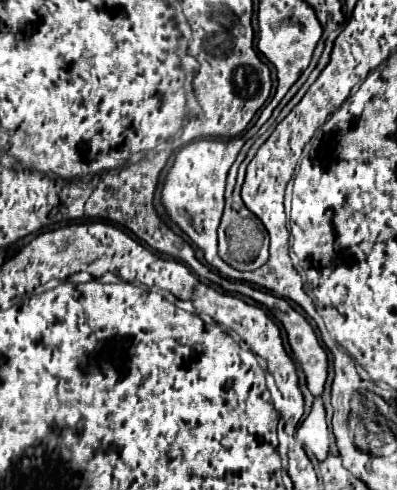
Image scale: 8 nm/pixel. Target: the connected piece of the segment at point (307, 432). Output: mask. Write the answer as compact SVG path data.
M316 401L312 405L312 413L306 417L306 421L298 429L298 437L314 453L314 457L318 461L324 461L328 457L328 453L330 453L330 431L328 431L326 411L322 407L322 401Z

